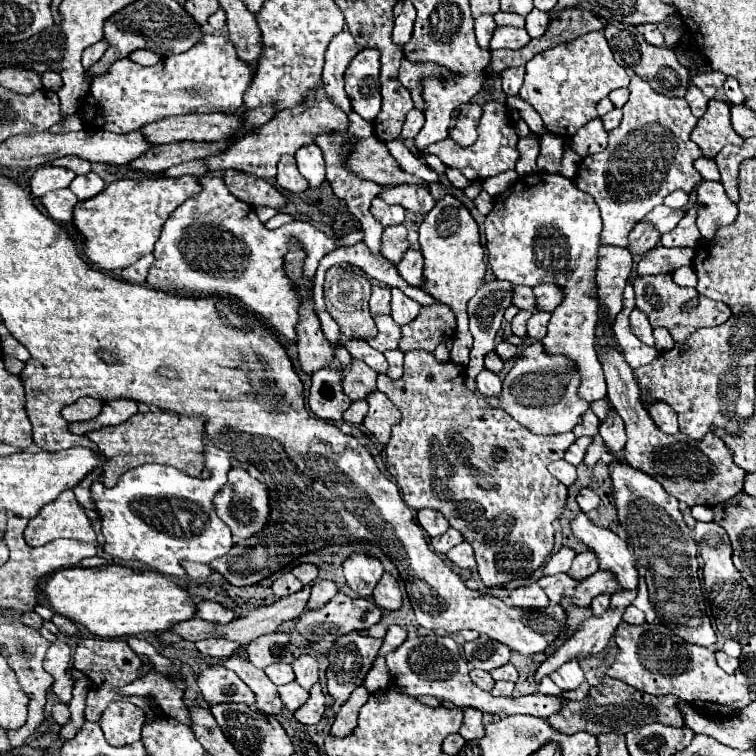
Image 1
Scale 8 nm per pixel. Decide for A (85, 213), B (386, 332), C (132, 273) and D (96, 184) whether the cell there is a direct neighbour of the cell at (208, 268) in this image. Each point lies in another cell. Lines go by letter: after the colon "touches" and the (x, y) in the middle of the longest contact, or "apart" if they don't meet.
A: touches (174, 210)
B: apart
C: touches (149, 268)
D: apart

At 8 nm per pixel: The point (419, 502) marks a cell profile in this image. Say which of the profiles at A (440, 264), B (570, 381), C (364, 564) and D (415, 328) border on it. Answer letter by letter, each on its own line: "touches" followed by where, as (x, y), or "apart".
A: touches (457, 363)
B: touches (519, 421)
C: apart
D: touches (419, 349)

